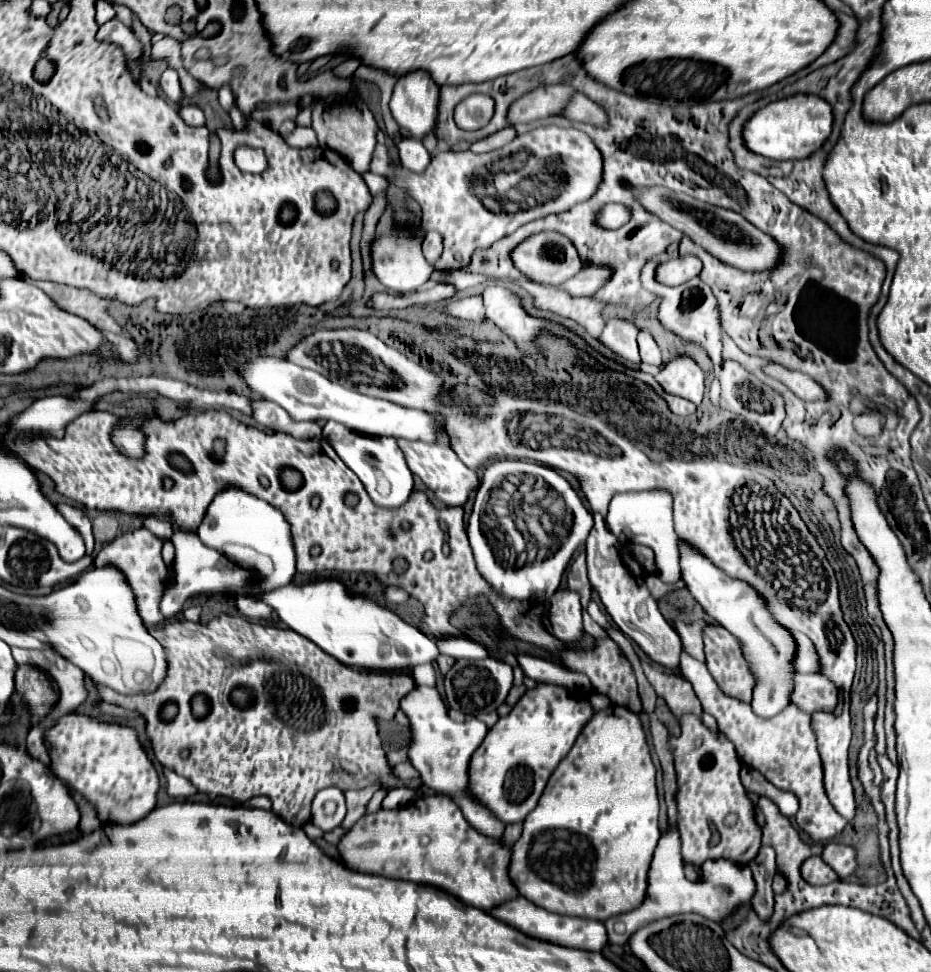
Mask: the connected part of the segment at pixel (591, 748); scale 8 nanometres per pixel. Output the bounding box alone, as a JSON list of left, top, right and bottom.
[509,704,661,922]

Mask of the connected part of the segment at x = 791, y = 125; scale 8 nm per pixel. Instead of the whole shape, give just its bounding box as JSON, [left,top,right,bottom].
[743,94,833,160]

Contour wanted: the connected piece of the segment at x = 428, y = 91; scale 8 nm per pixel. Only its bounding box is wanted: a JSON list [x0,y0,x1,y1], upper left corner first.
[389,70,439,140]

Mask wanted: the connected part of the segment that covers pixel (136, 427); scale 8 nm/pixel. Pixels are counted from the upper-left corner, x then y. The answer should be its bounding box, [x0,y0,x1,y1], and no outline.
[111,412,159,460]

